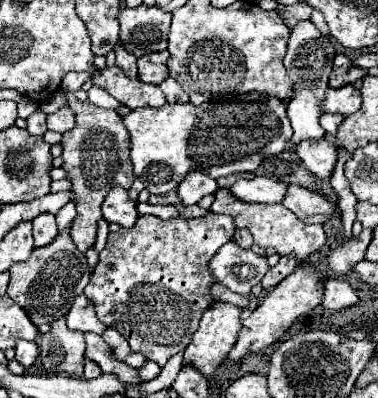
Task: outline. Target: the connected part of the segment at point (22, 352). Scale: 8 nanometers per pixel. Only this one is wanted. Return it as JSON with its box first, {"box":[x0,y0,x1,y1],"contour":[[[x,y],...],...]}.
{"box":[16,341,38,369],"contour":[[[18,341],[16,343],[16,361],[24,365],[24,369],[32,367],[38,359],[38,345],[34,341]]]}

